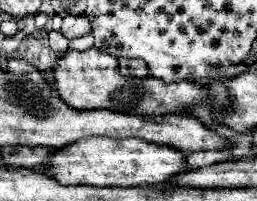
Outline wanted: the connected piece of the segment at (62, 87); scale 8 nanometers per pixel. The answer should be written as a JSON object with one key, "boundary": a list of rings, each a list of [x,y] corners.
{"boundary":[[[95,47],[87,51],[67,51],[53,67],[55,87],[65,103],[75,109],[111,109],[119,113],[135,115],[169,115],[183,113],[191,103],[207,101],[207,89],[193,81],[181,83],[163,83],[161,79],[145,77],[133,79],[119,73],[119,63],[113,55],[97,51]]]}

